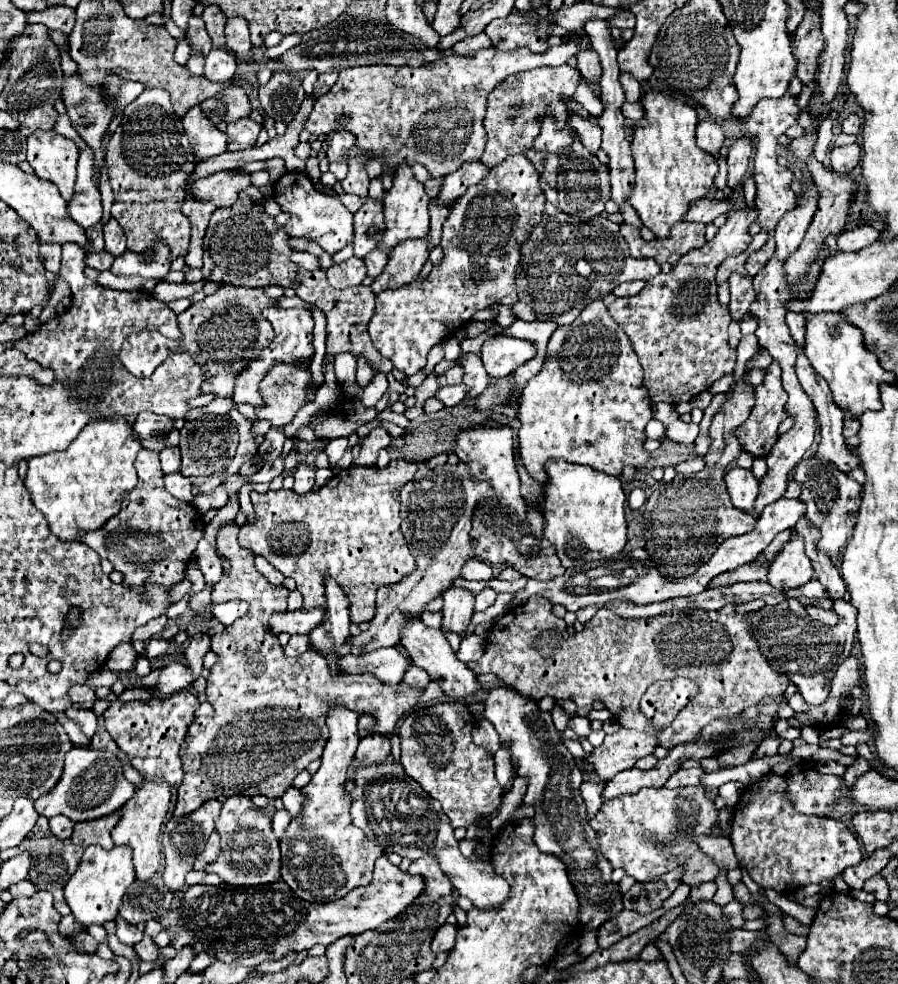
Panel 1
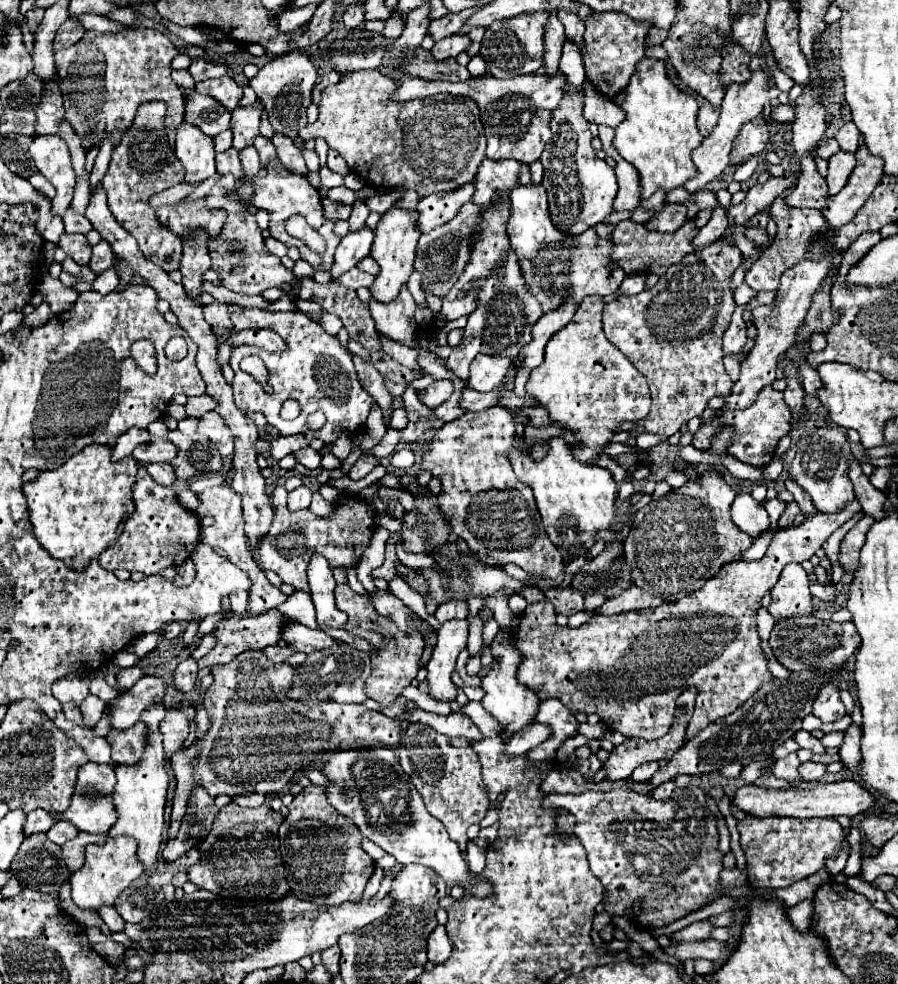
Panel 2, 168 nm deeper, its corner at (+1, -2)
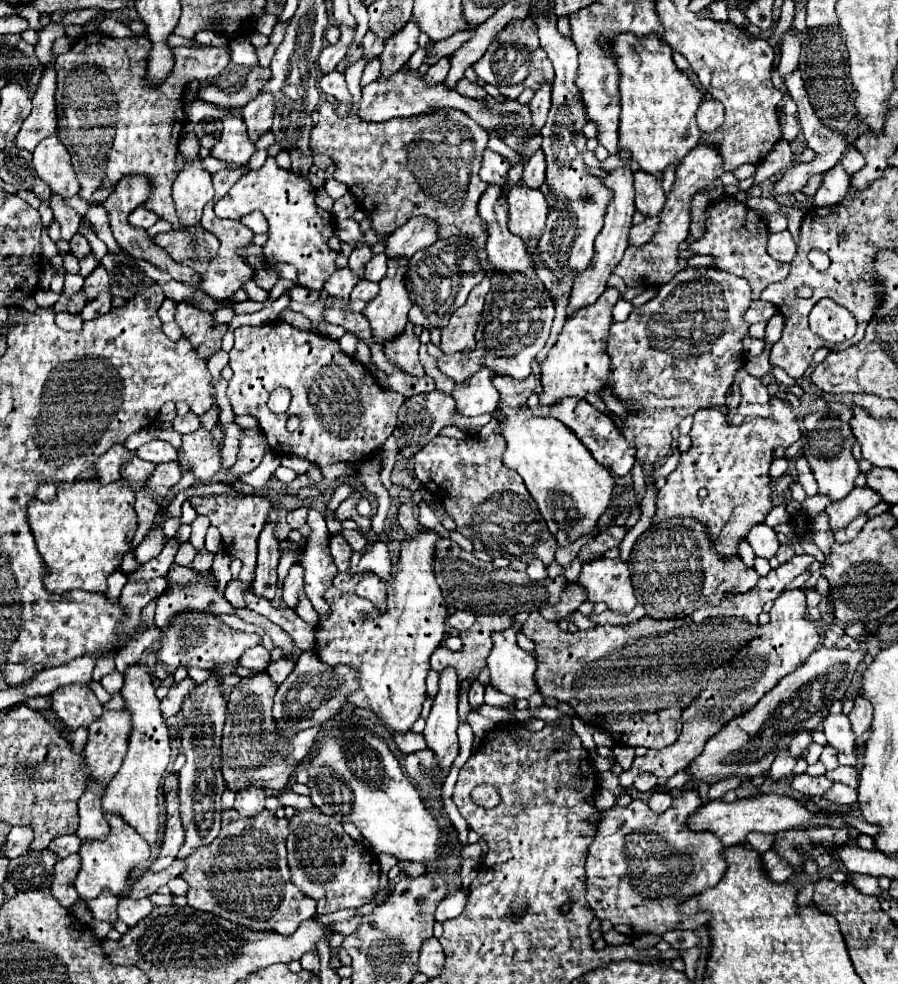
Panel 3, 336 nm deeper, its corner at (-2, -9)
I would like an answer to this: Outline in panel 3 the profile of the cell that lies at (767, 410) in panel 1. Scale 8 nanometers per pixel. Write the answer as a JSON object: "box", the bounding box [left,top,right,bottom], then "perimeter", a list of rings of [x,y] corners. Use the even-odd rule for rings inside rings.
{"box":[653,397,801,555],"perimeter":[[[771,397],[769,407],[773,409],[773,417],[745,417],[741,425],[729,425],[721,417],[721,413],[715,409],[697,411],[693,417],[693,429],[689,433],[693,445],[687,453],[681,453],[679,467],[667,477],[667,483],[663,485],[663,489],[659,489],[657,513],[653,517],[653,523],[659,523],[669,517],[695,517],[703,525],[709,527],[715,539],[717,553],[721,555],[737,553],[737,543],[749,533],[749,529],[755,523],[761,523],[765,515],[769,513],[769,509],[773,507],[771,505],[771,477],[769,477],[773,449],[789,447],[801,439],[797,417],[793,415],[791,405],[779,397]]]}

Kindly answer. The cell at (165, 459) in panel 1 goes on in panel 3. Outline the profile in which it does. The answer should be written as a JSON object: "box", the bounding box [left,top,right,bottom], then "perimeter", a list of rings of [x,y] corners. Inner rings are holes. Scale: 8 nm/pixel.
{"box":[137,441,177,463],"perimeter":[[[149,441],[147,445],[139,447],[137,449],[137,457],[141,459],[147,459],[147,461],[153,461],[153,463],[165,463],[165,461],[175,461],[177,459],[177,449],[171,447],[169,443],[165,441]]]}

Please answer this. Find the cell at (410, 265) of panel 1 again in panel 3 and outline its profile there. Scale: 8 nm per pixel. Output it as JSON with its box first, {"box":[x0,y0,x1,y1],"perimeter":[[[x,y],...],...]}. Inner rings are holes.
{"box":[385,323,423,377],"perimeter":[[[407,323],[405,333],[397,335],[393,341],[385,341],[385,355],[403,371],[423,377],[423,365],[419,361],[419,337],[413,333],[413,323]]]}

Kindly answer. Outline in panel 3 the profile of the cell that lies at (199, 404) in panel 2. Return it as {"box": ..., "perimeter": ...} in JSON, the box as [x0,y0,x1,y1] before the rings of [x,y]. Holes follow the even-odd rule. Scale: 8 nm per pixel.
{"box":[173,411,201,433],"perimeter":[[[189,411],[187,415],[183,415],[183,417],[175,417],[173,419],[173,429],[175,431],[179,431],[179,433],[193,433],[193,431],[197,431],[197,429],[201,429],[201,421],[199,421],[199,415],[195,415],[193,411]]]}

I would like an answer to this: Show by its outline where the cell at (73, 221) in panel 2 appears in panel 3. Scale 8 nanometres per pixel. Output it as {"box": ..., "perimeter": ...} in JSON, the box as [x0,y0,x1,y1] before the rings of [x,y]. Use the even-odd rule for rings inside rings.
{"box":[69,233,91,257],"perimeter":[[[79,233],[73,235],[73,239],[69,241],[69,245],[71,245],[71,253],[73,253],[75,257],[83,257],[83,255],[87,255],[87,253],[91,251],[87,239],[85,239],[83,235],[79,235]]]}

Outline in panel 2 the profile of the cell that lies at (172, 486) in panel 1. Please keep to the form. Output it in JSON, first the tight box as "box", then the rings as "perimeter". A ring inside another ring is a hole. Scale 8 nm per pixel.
{"box":[142,462,176,486],"perimeter":[[[146,462],[146,464],[142,464],[142,466],[148,470],[148,474],[150,474],[158,484],[172,486],[172,482],[176,480],[176,478],[174,478],[174,470],[172,470],[172,466],[166,464],[166,462],[156,462],[156,464]]]}

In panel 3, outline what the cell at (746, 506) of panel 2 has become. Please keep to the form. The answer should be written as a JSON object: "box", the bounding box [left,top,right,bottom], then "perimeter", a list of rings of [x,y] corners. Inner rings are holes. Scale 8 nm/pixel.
{"box":[747,523,779,559],"perimeter":[[[765,523],[761,525],[755,525],[749,533],[747,533],[747,541],[751,543],[753,551],[757,557],[765,557],[765,559],[771,559],[777,549],[779,549],[779,541],[777,541],[777,535],[771,527],[767,527]]]}

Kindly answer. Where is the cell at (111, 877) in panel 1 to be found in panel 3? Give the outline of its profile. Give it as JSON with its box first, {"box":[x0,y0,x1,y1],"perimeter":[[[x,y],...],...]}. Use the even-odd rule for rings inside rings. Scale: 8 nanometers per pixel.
{"box":[75,815,151,901],"perimeter":[[[105,815],[105,817],[111,825],[109,837],[105,841],[83,841],[83,845],[79,849],[81,871],[75,879],[75,889],[79,891],[79,897],[85,901],[91,901],[105,889],[111,891],[113,895],[123,895],[131,887],[129,875],[133,873],[133,869],[149,867],[151,851],[149,851],[147,841],[131,825],[121,821],[121,817],[113,817],[113,815]]]}

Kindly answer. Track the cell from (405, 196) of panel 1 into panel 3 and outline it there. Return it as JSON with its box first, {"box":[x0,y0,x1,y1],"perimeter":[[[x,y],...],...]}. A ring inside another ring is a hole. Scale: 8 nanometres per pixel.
{"box":[363,259,409,343],"perimeter":[[[409,259],[387,261],[387,273],[379,281],[379,293],[363,309],[377,343],[399,335],[407,325],[409,291],[405,289],[405,265]]]}

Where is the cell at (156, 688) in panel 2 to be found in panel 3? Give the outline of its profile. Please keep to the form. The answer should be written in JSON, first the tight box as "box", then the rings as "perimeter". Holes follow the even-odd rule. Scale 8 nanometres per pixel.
{"box":[83,709,133,785],"perimeter":[[[105,709],[103,715],[89,725],[89,739],[83,753],[91,767],[91,779],[99,779],[103,785],[113,779],[125,759],[129,729],[133,727],[125,709]]]}

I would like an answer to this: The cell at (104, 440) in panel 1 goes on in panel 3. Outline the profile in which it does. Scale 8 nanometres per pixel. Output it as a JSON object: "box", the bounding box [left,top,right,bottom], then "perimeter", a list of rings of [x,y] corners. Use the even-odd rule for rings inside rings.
{"box":[27,477,137,593],"perimeter":[[[87,477],[81,481],[61,481],[57,485],[57,495],[53,501],[43,503],[33,499],[27,507],[27,523],[35,537],[37,549],[47,565],[47,575],[43,579],[45,589],[51,593],[65,593],[73,589],[85,589],[95,593],[107,591],[107,575],[119,569],[123,555],[131,549],[131,539],[137,531],[137,513],[133,509],[135,491],[129,487],[129,481],[123,477],[115,483],[101,483],[97,477]]]}

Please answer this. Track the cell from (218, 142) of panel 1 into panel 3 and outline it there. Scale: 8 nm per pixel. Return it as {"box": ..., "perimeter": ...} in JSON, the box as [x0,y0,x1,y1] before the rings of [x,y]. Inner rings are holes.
{"box":[173,133,213,227],"perimeter":[[[183,133],[179,141],[179,153],[185,161],[183,171],[173,183],[173,199],[181,225],[191,227],[201,219],[203,207],[213,199],[213,175],[203,169],[203,157],[199,155],[199,141],[195,133]]]}

